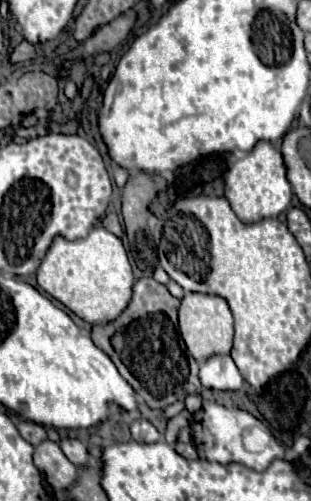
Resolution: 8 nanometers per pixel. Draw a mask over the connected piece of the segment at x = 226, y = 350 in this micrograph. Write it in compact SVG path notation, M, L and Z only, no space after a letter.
M198 292L184 294L180 308L178 308L178 326L180 326L180 334L182 334L182 340L188 348L188 352L198 362L204 362L206 358L210 358L214 354L230 354L230 350L232 350L234 318L232 318L230 308L226 306L224 298L210 296L210 294L198 294Z

